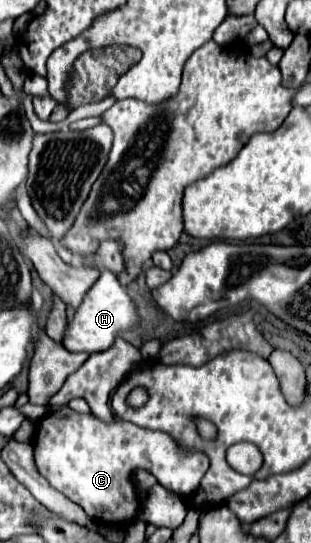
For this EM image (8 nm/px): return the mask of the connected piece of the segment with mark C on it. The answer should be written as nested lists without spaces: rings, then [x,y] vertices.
[[[64,407],[58,413],[50,413],[38,423],[36,443],[38,445],[36,445],[34,457],[36,457],[38,471],[50,481],[54,489],[62,491],[68,499],[78,503],[82,509],[86,509],[86,513],[92,519],[100,523],[122,525],[122,523],[130,523],[132,519],[136,519],[136,509],[140,503],[136,501],[137,489],[132,478],[134,469],[150,471],[158,479],[158,483],[162,483],[164,487],[170,487],[172,491],[188,499],[194,495],[204,473],[208,471],[208,457],[204,453],[180,453],[172,437],[166,433],[142,429],[134,423],[120,421],[120,419],[116,423],[103,423],[94,419],[90,413],[82,415],[82,413],[72,411],[70,407]]]

